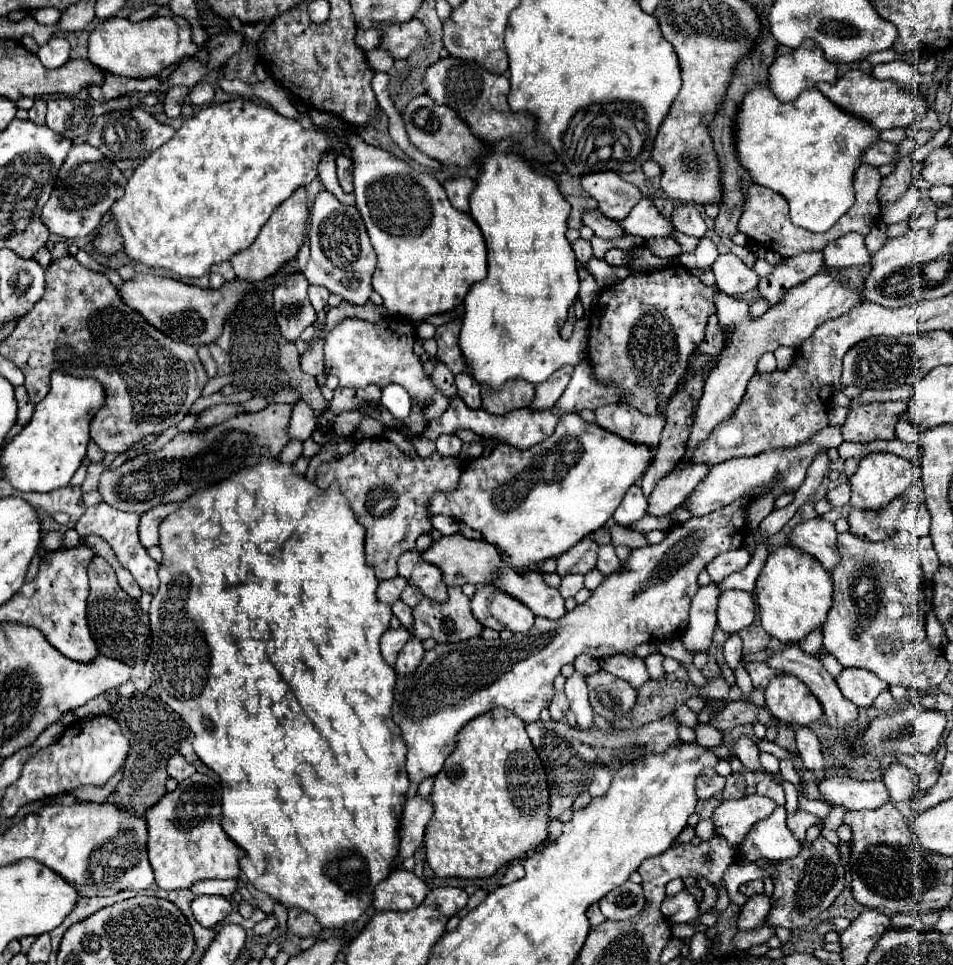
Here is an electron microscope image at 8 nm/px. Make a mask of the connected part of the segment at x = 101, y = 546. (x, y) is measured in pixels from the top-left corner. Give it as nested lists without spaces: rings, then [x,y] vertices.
[[[91,535],[91,537],[87,537],[87,539],[85,539],[85,543],[95,551],[95,555],[101,555],[101,557],[103,557],[103,559],[107,559],[107,561],[115,561],[111,547],[109,547],[101,537]]]

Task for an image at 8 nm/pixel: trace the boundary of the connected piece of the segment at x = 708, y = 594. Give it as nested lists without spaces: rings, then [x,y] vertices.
[[[711,583],[707,587],[701,587],[691,601],[689,623],[681,637],[685,649],[691,655],[703,653],[712,642],[713,632],[717,627],[717,599],[720,595],[721,591],[715,587],[715,583]]]

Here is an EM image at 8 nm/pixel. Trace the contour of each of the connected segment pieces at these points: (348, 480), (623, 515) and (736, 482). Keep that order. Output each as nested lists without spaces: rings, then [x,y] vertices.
[[[367,439],[355,445],[349,455],[323,463],[317,471],[317,485],[321,489],[329,489],[331,483],[339,485],[357,521],[367,529],[367,561],[375,567],[377,579],[385,581],[397,575],[399,555],[413,551],[417,537],[433,529],[433,515],[429,513],[431,497],[441,491],[455,491],[461,471],[463,465],[455,457],[443,457],[435,451],[427,459],[409,459],[387,439]]]
[[[633,485],[627,495],[623,497],[619,509],[613,513],[613,521],[623,527],[635,525],[647,513],[647,497],[643,497],[641,487]]]
[[[827,425],[821,431],[817,431],[813,437],[809,437],[807,441],[799,443],[797,447],[771,449],[771,451],[765,451],[763,455],[759,453],[755,457],[737,457],[737,459],[713,465],[709,475],[691,493],[687,509],[695,517],[701,517],[701,515],[717,511],[725,505],[731,505],[731,501],[735,501],[737,497],[747,497],[747,495],[755,493],[757,489],[767,489],[767,493],[775,495],[775,497],[779,497],[787,491],[795,491],[803,483],[807,467],[813,463],[815,455],[821,451],[827,451],[831,447],[839,447],[841,443],[843,443],[841,425]]]

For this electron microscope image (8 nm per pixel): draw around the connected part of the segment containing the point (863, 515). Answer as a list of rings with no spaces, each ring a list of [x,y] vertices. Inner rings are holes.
[[[899,497],[891,501],[891,505],[883,509],[883,513],[853,509],[847,517],[849,533],[863,537],[865,541],[883,541],[895,533],[895,521],[897,521],[901,507],[903,507],[903,499]]]

